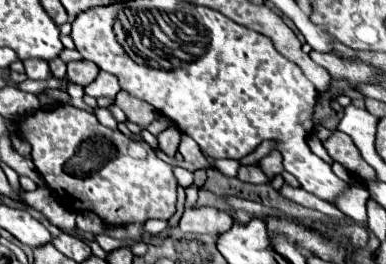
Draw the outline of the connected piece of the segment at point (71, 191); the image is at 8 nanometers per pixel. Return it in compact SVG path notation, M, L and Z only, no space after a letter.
M65 103L55 107L41 107L33 115L27 115L17 121L17 133L31 145L33 163L37 171L43 175L49 189L57 195L63 207L73 211L91 209L109 225L145 223L149 219L169 221L175 215L177 179L173 177L171 165L161 161L149 147L145 147L145 157L131 157L129 147L133 139L123 135L121 131L103 127L97 121L95 113Z

